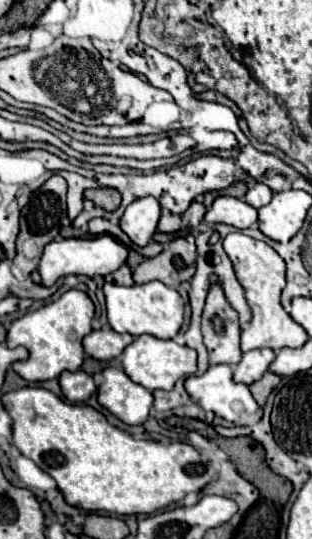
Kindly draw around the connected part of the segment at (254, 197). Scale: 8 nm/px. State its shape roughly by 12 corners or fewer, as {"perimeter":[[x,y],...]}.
{"perimeter":[[254,184],[246,192],[246,202],[262,208],[272,200],[272,190]]}

